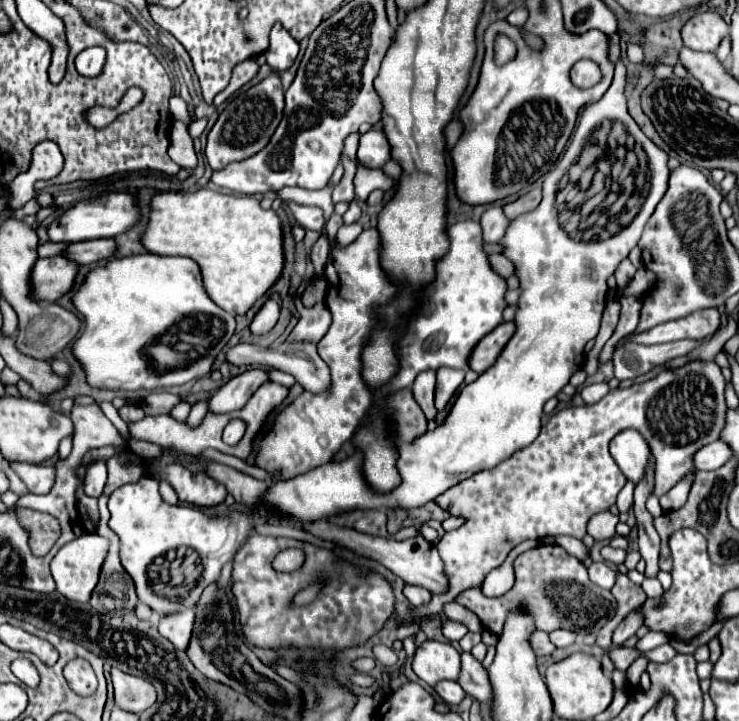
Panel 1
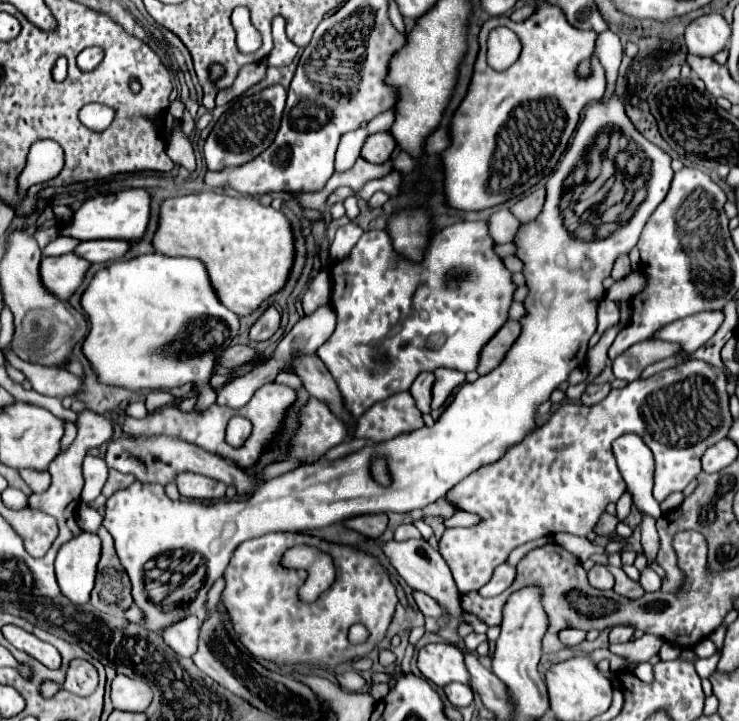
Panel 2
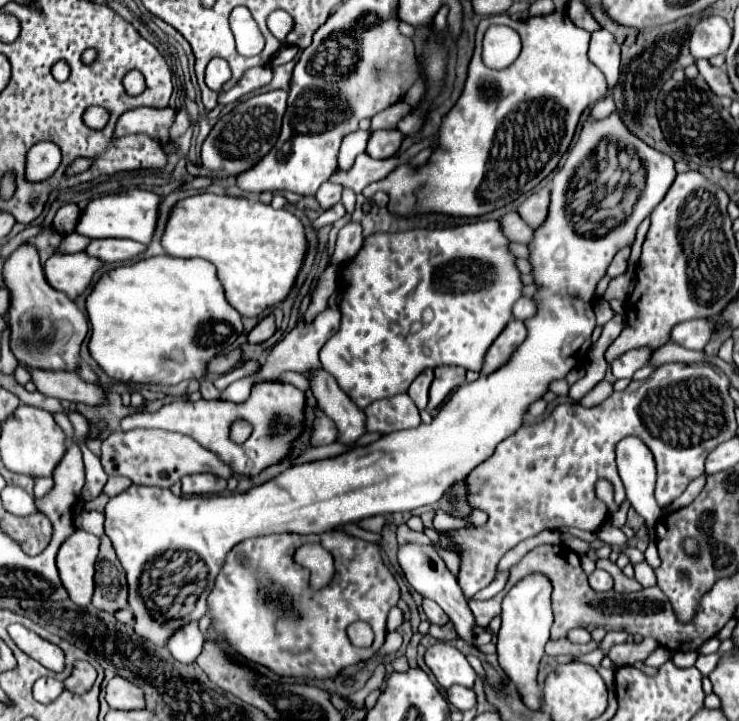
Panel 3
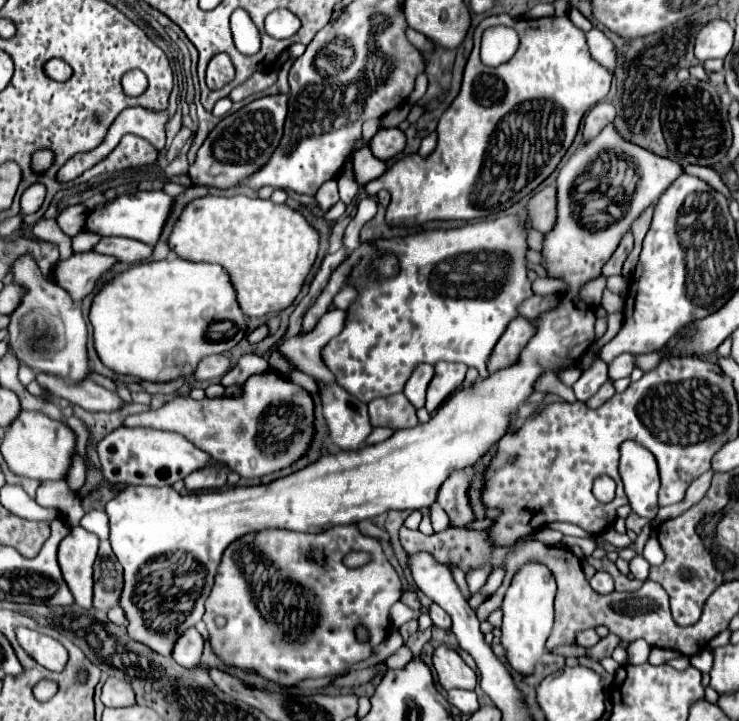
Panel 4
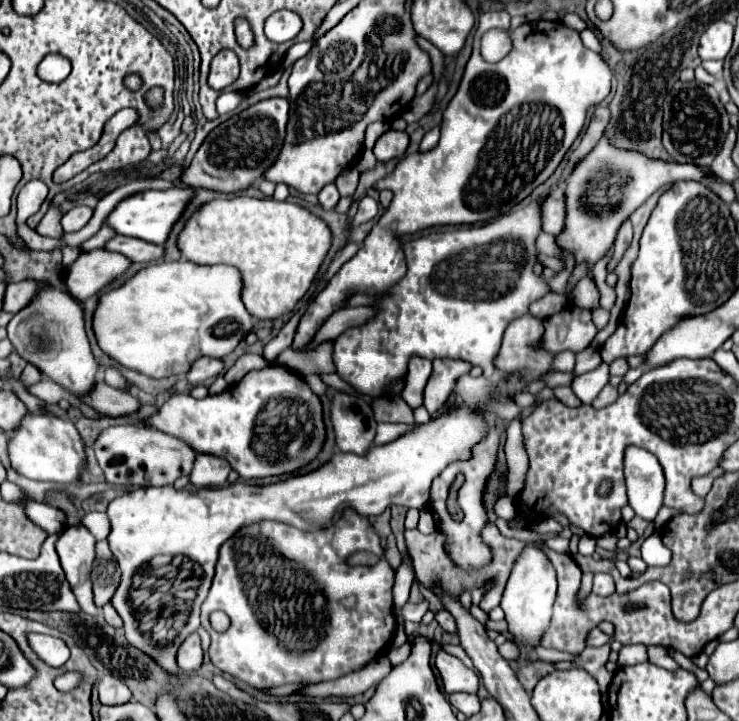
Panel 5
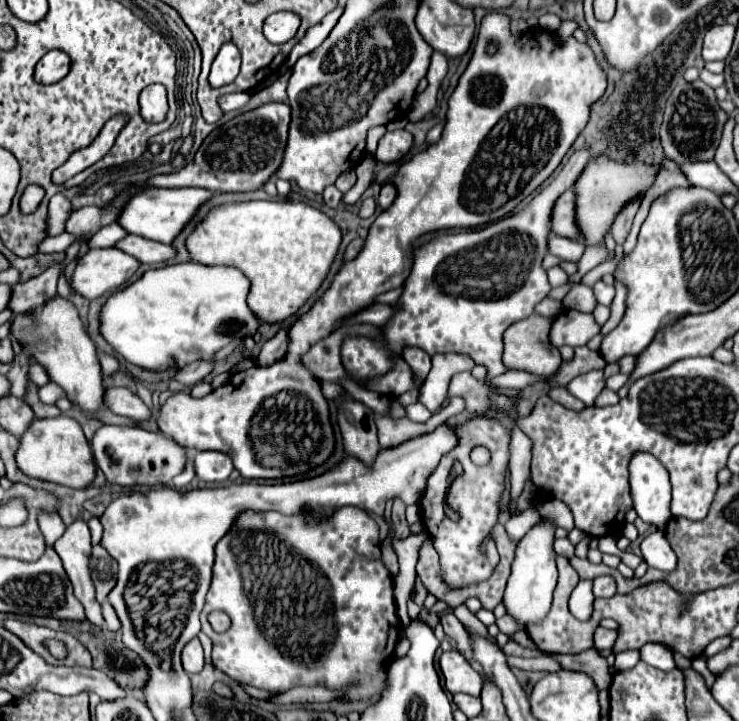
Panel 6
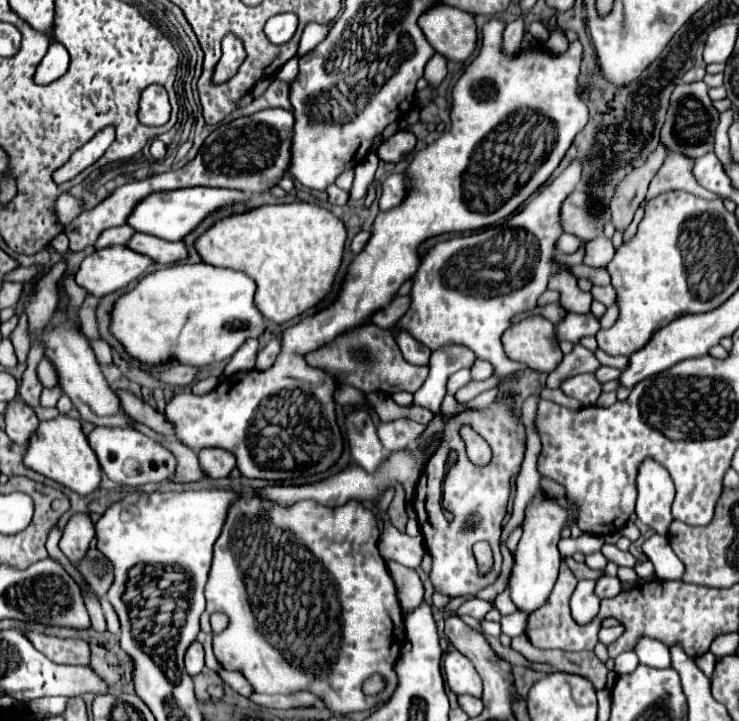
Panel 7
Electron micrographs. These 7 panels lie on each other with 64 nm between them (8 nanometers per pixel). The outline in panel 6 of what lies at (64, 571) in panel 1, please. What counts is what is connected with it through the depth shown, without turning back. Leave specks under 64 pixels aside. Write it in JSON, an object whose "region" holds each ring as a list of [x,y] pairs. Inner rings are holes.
{"region":[[[74,520],[66,532],[56,540],[54,550],[64,562],[64,570],[68,572],[70,582],[74,584],[74,594],[86,608],[86,616],[92,624],[104,626],[100,604],[94,596],[94,586],[88,572],[90,560],[90,528],[84,520]]]}

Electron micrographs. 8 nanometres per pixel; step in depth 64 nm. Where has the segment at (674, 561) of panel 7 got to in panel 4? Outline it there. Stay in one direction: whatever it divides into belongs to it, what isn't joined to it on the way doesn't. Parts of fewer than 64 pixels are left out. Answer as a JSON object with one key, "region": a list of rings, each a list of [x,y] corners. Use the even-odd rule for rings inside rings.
{"region":[[[650,536],[650,538],[648,538],[642,556],[648,560],[650,566],[660,566],[660,564],[664,564],[666,554],[664,554],[664,550],[662,550],[662,546],[660,546],[660,542],[658,542],[656,536]]]}

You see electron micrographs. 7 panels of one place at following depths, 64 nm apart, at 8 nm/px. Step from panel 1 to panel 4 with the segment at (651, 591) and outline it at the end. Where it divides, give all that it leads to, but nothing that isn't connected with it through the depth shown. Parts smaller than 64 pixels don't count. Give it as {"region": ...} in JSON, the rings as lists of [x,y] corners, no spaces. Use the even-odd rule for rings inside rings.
{"region":[[[634,556],[634,558],[630,560],[630,572],[632,572],[638,580],[646,580],[648,570],[650,570],[650,564],[648,564],[642,556]]]}

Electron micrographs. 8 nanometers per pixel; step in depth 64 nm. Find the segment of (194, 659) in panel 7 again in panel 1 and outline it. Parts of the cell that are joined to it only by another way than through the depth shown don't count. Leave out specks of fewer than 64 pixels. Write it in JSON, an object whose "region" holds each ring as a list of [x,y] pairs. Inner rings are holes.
{"region":[[[182,610],[178,614],[170,614],[164,616],[158,624],[160,634],[170,640],[178,650],[188,650],[188,640],[192,636],[192,628],[194,628],[194,612],[192,610]]]}

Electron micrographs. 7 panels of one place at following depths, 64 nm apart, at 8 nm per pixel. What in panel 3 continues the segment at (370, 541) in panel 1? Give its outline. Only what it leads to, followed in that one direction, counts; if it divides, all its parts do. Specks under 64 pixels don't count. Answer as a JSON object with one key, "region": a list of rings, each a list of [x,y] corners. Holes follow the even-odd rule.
{"region":[[[406,544],[406,546],[400,546],[400,550],[398,550],[398,560],[400,560],[402,572],[404,572],[406,580],[408,580],[408,584],[410,584],[416,592],[420,592],[424,598],[434,600],[434,602],[450,616],[458,638],[462,638],[468,646],[472,646],[472,648],[478,650],[478,646],[476,646],[476,642],[474,642],[474,638],[476,638],[476,632],[474,632],[476,620],[474,620],[474,616],[472,616],[472,610],[468,608],[468,600],[466,600],[466,596],[460,592],[458,580],[456,580],[456,578],[452,576],[452,572],[446,568],[446,564],[444,564],[444,560],[438,556],[438,552],[436,552],[432,546]]]}

